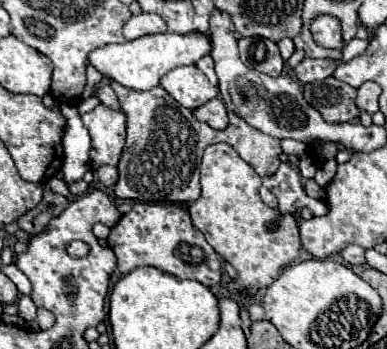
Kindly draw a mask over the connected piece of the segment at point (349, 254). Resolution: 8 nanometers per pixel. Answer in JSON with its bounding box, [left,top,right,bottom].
[341,245,365,265]

